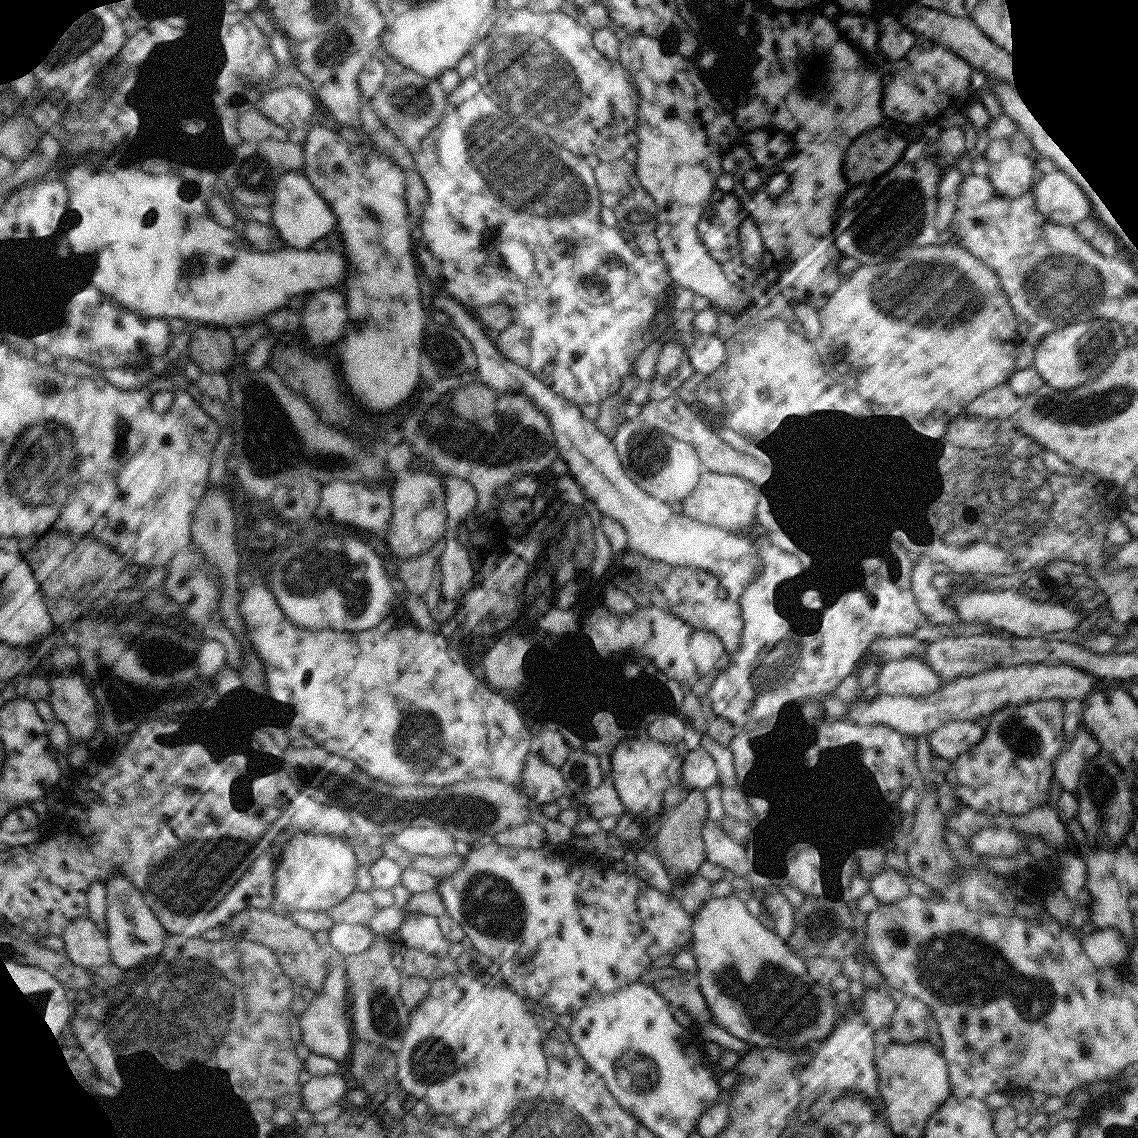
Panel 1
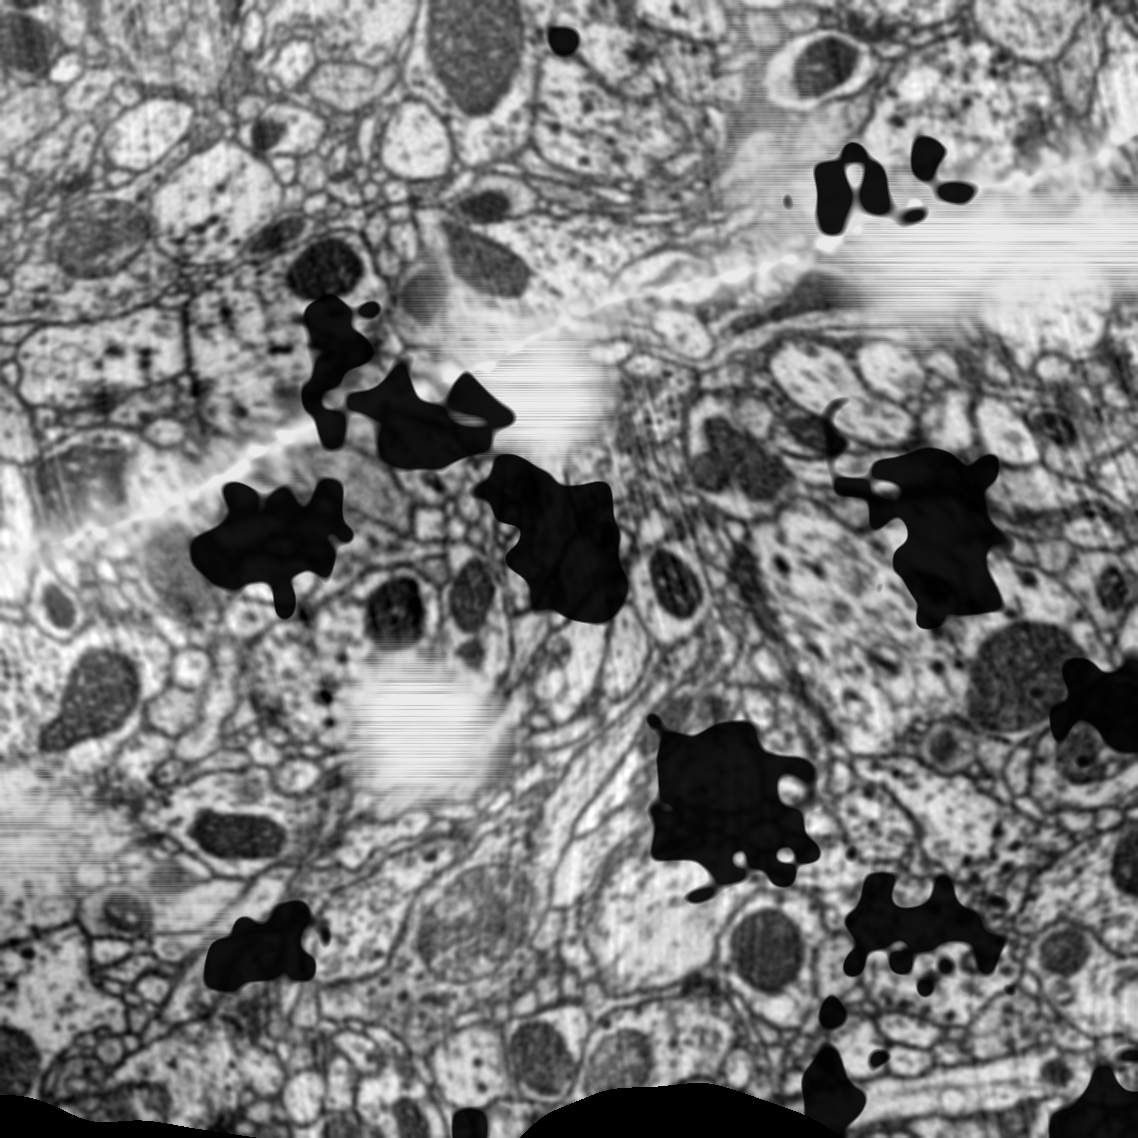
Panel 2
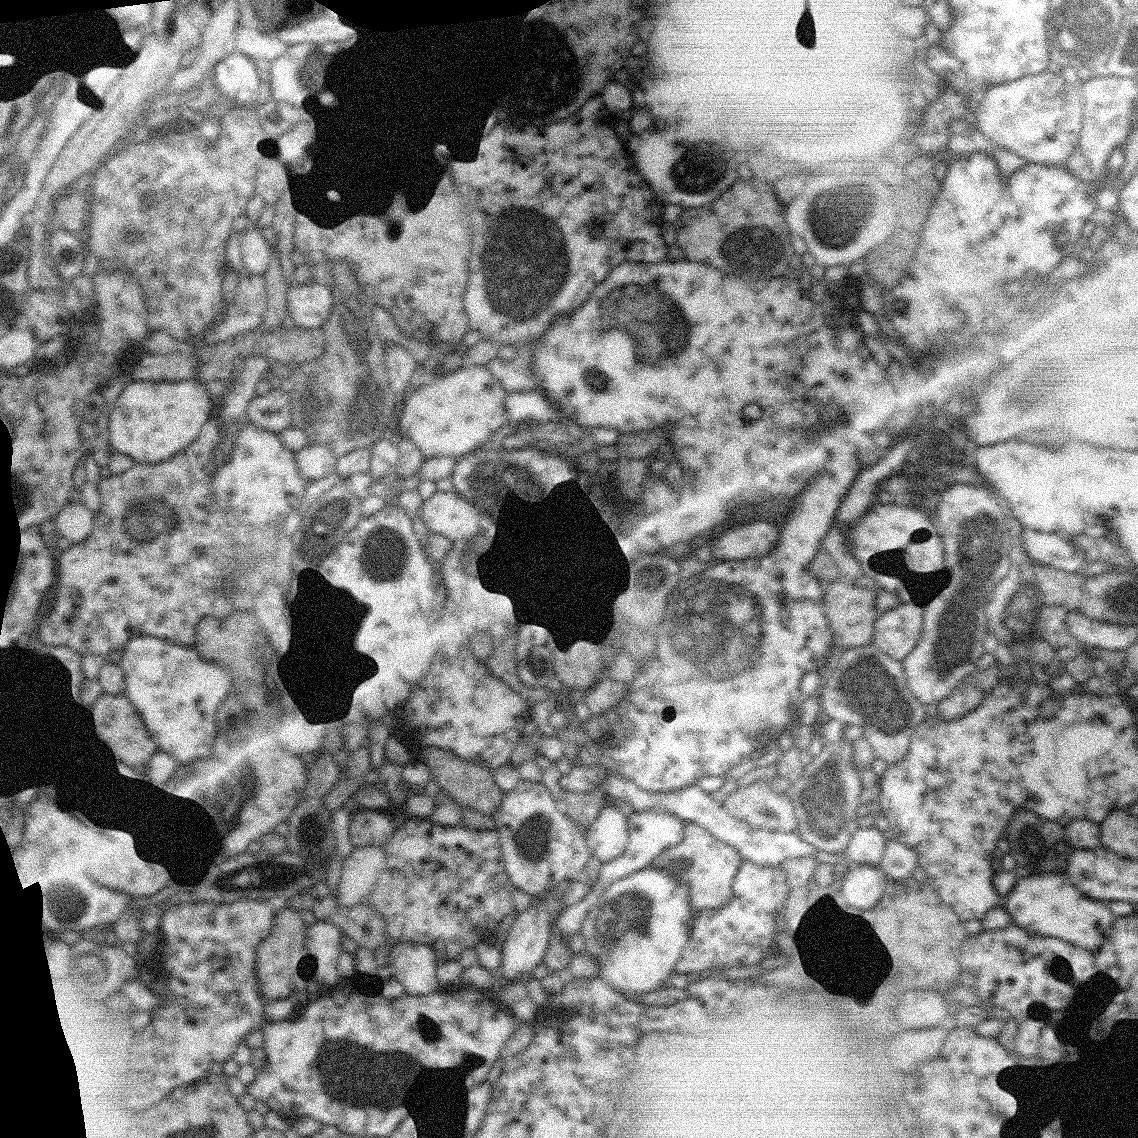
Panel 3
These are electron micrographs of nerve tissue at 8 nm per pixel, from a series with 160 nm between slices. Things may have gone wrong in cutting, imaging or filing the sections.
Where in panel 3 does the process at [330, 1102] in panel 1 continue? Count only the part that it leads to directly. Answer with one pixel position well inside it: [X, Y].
[255, 250]

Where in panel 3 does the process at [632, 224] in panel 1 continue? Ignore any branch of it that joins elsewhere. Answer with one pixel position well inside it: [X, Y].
[1042, 845]

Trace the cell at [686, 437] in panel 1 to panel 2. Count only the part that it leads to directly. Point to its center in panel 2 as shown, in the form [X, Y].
[476, 921]

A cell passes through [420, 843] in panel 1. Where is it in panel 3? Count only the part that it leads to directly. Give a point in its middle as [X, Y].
[446, 515]

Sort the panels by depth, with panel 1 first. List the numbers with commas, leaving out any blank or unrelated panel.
1, 2, 3

